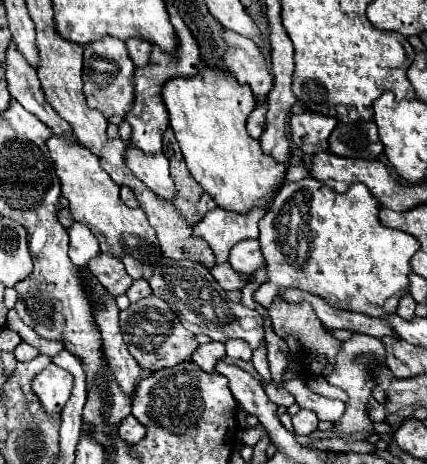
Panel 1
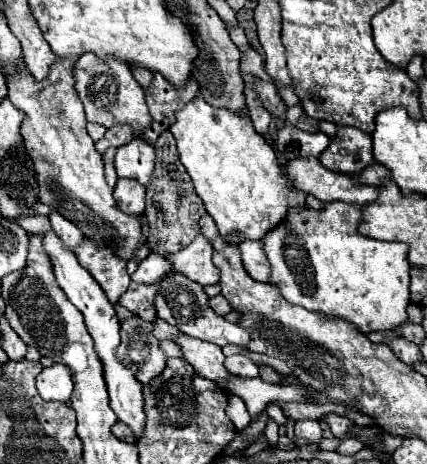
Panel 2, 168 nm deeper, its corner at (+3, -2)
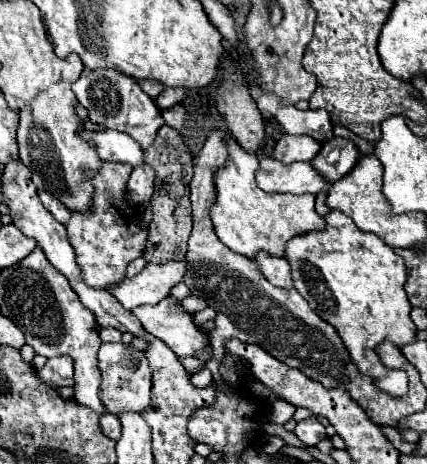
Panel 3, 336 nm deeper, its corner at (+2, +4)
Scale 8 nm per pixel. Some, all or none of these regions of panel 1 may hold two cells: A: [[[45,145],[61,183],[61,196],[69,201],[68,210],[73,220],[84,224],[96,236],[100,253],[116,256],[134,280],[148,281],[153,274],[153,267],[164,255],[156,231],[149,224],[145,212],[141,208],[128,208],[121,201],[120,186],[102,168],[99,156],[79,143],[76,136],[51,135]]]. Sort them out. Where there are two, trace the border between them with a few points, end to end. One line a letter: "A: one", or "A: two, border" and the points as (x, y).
A: one

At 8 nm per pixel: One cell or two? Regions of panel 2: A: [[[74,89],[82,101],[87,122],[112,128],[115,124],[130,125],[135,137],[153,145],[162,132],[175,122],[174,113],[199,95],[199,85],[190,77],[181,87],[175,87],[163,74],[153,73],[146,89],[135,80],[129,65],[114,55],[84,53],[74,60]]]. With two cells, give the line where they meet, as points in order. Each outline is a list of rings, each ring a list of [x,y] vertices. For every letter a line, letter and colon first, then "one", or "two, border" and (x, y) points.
A: two, border (144, 89), (144, 100), (150, 120), (139, 136)

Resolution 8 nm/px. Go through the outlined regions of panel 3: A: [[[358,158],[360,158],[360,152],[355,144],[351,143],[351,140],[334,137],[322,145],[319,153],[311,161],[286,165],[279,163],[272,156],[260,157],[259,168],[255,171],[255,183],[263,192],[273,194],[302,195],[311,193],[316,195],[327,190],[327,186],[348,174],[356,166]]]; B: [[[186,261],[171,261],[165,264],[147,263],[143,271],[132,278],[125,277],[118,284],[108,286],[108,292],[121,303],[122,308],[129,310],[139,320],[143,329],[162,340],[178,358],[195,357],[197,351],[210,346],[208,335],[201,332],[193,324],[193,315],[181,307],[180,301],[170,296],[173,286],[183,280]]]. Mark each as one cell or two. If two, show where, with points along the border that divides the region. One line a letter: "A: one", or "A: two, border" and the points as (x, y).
A: two, border (310, 161), (310, 165), (327, 185)
B: two, border (169, 295), (156, 303), (139, 305), (131, 311)

